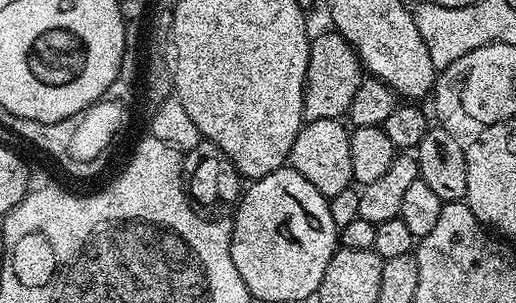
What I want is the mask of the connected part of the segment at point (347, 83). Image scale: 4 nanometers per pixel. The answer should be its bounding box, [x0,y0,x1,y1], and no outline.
[304,29,366,121]

